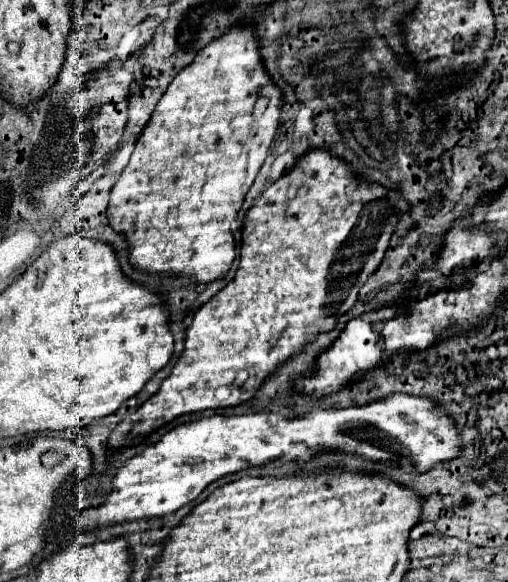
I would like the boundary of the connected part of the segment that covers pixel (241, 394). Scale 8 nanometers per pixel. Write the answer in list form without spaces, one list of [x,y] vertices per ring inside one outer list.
[[[326,150],[306,152],[292,172],[274,182],[262,198],[258,198],[258,204],[250,214],[246,214],[236,278],[194,314],[194,320],[186,330],[184,352],[174,364],[172,374],[152,398],[136,412],[126,414],[112,430],[106,454],[112,456],[120,448],[132,446],[138,438],[148,436],[176,416],[202,412],[206,408],[238,406],[252,400],[270,374],[292,356],[300,354],[320,332],[334,330],[340,316],[354,306],[358,290],[384,258],[388,240],[398,224],[398,210],[408,210],[400,192],[352,178],[350,168]]]

